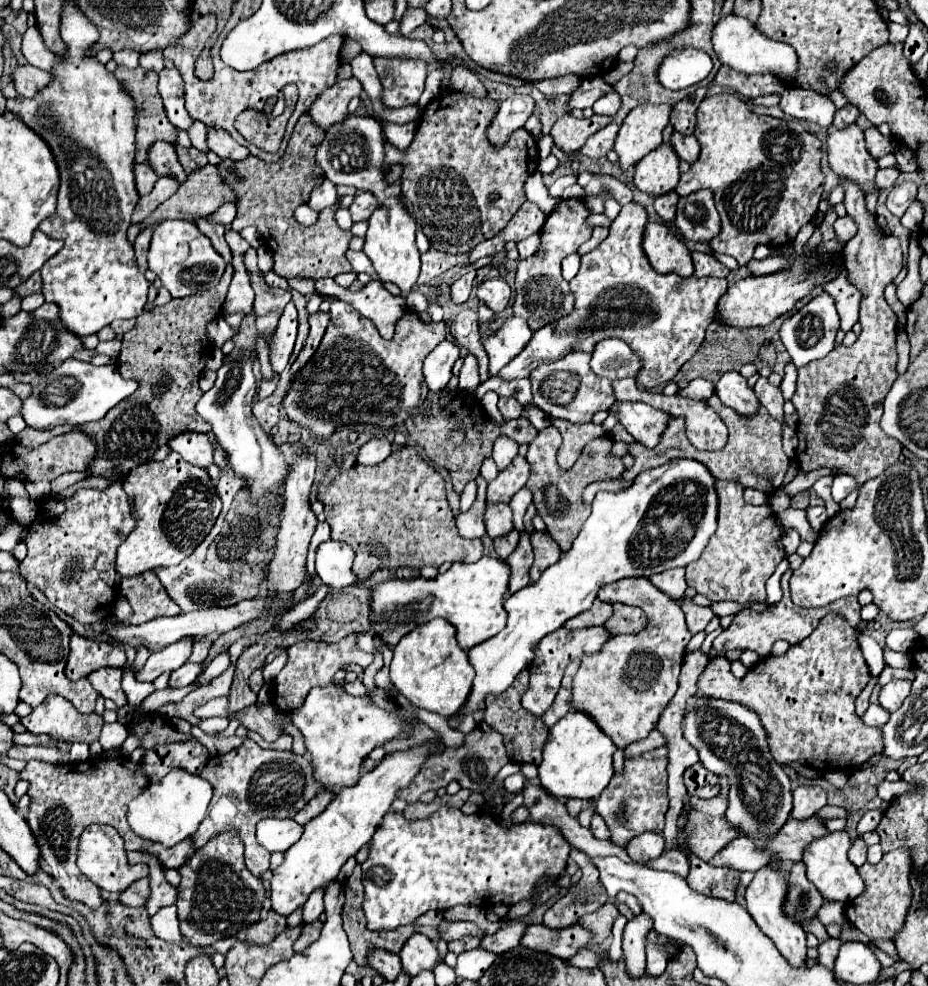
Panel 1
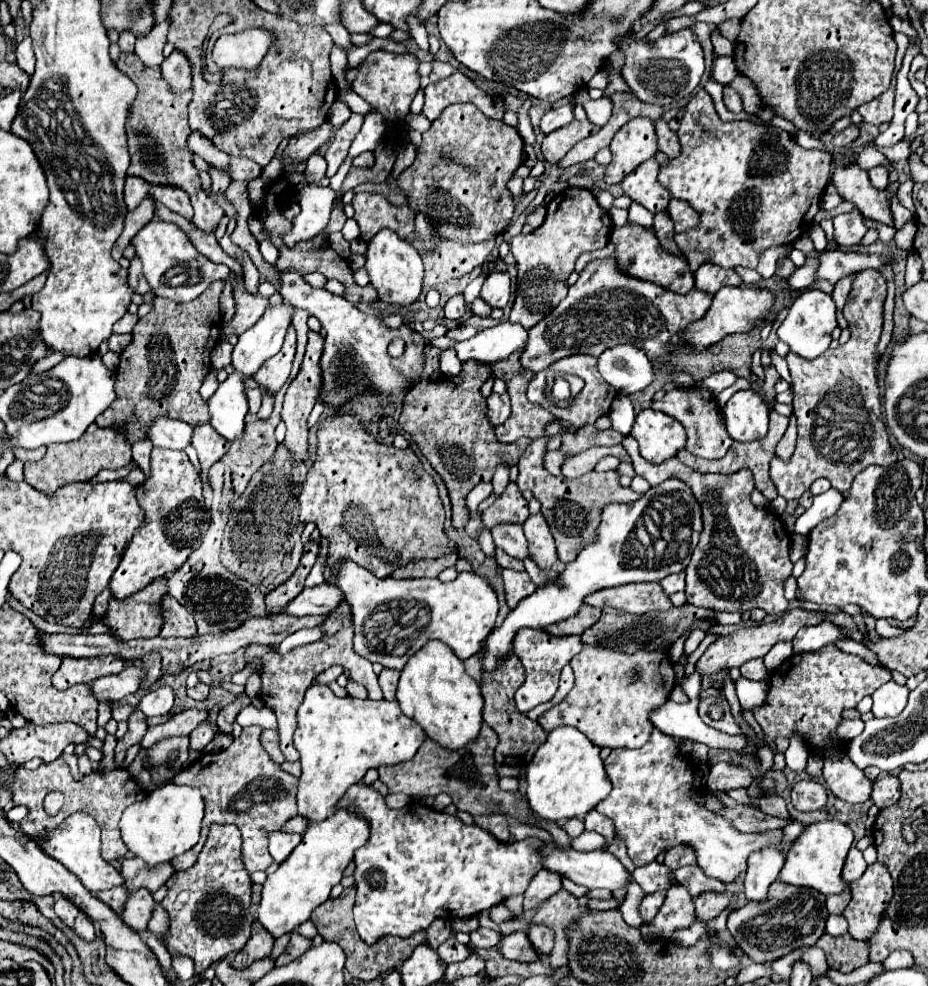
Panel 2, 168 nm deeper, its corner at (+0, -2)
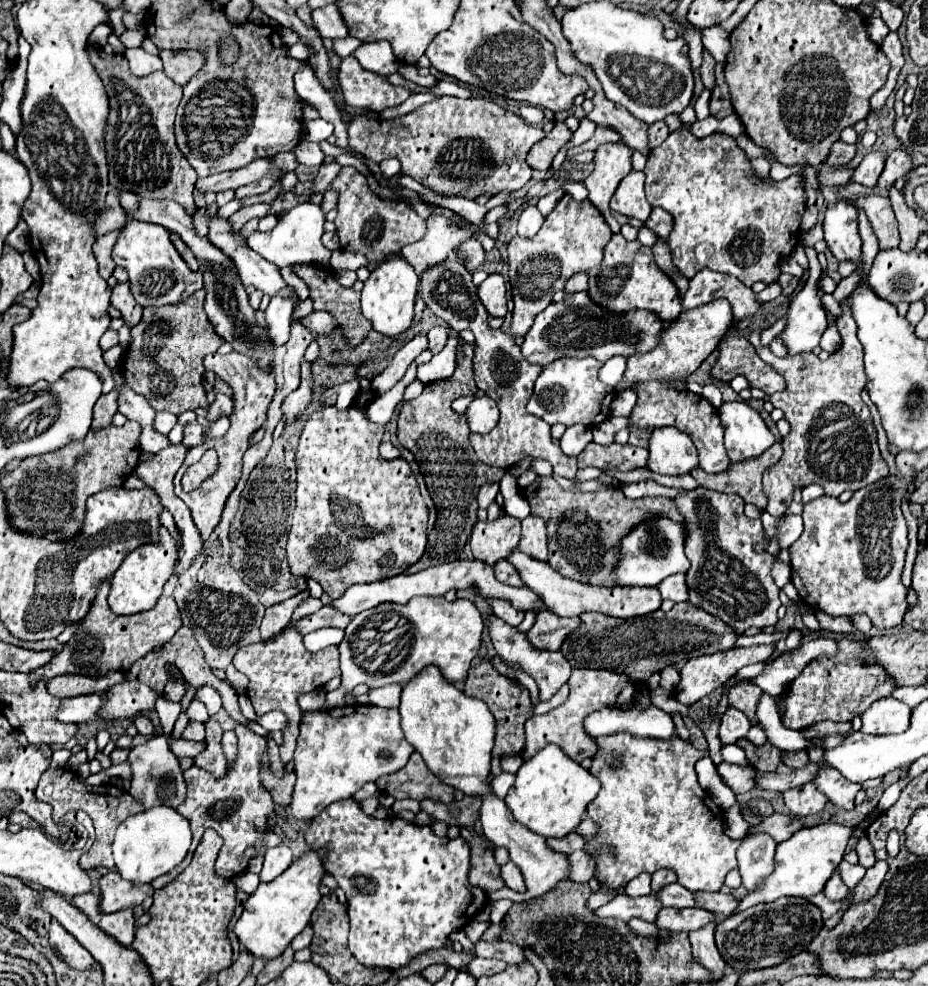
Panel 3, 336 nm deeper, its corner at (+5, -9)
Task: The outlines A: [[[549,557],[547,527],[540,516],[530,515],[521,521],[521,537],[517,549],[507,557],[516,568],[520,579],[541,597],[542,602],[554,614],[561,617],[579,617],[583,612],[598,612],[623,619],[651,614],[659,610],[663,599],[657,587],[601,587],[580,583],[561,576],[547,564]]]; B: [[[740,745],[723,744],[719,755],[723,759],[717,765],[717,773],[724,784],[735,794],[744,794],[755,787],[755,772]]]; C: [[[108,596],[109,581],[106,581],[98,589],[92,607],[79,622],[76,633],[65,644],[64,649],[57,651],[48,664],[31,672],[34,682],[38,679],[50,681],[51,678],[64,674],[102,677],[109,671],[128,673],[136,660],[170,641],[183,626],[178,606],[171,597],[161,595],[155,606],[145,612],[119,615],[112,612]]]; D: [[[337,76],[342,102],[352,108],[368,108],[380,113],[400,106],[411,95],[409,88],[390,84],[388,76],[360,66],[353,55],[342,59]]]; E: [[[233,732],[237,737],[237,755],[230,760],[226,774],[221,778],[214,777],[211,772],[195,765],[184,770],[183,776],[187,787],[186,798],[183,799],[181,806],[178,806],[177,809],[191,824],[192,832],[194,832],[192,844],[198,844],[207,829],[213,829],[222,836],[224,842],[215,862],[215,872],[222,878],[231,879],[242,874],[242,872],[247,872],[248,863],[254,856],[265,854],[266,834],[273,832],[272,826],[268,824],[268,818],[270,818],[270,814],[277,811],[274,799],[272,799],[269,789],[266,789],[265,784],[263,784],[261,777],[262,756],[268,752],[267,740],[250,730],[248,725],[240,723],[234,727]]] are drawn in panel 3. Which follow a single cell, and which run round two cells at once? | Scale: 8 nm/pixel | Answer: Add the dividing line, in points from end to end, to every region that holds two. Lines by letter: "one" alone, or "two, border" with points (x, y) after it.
A: two, border (517, 549), (532, 557), (546, 562)
B: two, border (722, 761), (738, 763), (741, 766), (751, 766)
C: one
D: one
E: one

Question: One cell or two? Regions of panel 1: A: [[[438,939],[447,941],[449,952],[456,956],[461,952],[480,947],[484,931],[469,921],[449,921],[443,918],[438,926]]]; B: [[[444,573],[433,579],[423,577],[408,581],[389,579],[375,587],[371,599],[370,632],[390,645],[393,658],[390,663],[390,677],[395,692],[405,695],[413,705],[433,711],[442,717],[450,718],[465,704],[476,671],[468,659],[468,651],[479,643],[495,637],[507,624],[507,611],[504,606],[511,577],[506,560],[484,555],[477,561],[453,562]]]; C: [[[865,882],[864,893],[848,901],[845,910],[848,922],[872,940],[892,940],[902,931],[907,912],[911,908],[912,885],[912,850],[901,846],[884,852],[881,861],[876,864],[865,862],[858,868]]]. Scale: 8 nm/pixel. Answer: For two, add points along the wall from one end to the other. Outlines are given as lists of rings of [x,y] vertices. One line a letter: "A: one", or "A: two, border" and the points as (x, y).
A: two, border (481, 937), (472, 933), (451, 940), (448, 943)
B: two, border (394, 648), (413, 627), (442, 617), (456, 630), (458, 644), (467, 651)
C: one

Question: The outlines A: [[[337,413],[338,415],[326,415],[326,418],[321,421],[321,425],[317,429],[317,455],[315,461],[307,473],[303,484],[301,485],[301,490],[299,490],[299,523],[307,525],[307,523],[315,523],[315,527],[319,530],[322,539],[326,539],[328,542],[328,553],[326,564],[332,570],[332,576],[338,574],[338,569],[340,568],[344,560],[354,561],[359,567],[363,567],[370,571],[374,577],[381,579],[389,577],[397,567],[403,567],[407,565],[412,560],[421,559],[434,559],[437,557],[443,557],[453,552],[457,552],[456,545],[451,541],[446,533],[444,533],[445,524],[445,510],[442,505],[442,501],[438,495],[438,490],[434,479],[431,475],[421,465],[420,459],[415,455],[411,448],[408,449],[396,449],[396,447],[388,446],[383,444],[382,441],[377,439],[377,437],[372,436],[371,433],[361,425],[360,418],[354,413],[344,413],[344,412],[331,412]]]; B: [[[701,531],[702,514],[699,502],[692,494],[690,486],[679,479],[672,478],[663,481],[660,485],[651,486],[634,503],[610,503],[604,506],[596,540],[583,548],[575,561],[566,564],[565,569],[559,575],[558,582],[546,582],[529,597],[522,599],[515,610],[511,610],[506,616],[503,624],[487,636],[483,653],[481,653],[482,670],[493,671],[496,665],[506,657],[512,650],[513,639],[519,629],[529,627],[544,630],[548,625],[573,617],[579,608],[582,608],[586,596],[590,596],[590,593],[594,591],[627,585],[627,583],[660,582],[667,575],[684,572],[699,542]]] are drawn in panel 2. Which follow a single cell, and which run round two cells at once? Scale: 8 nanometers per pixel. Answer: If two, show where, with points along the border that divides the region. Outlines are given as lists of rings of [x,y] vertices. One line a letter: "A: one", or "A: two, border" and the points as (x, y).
A: one
B: one

